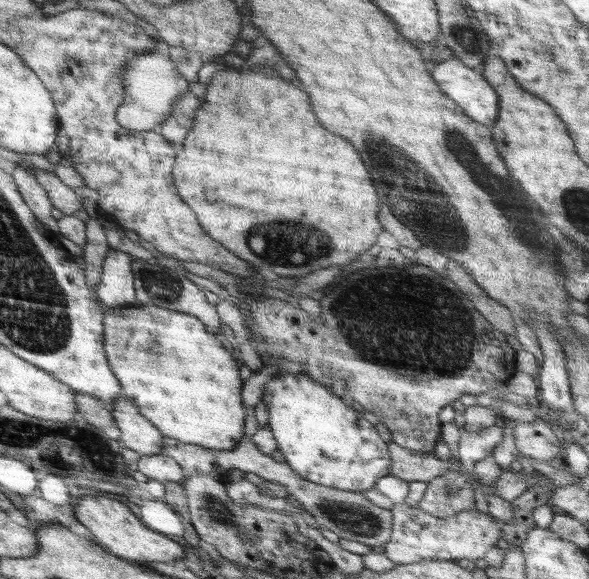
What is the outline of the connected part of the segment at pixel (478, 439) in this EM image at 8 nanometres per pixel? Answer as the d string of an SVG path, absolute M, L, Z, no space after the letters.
M497 425L471 434L465 428L460 429L460 440L457 452L461 465L470 473L474 463L482 457L492 455L492 451L503 441L503 428Z

